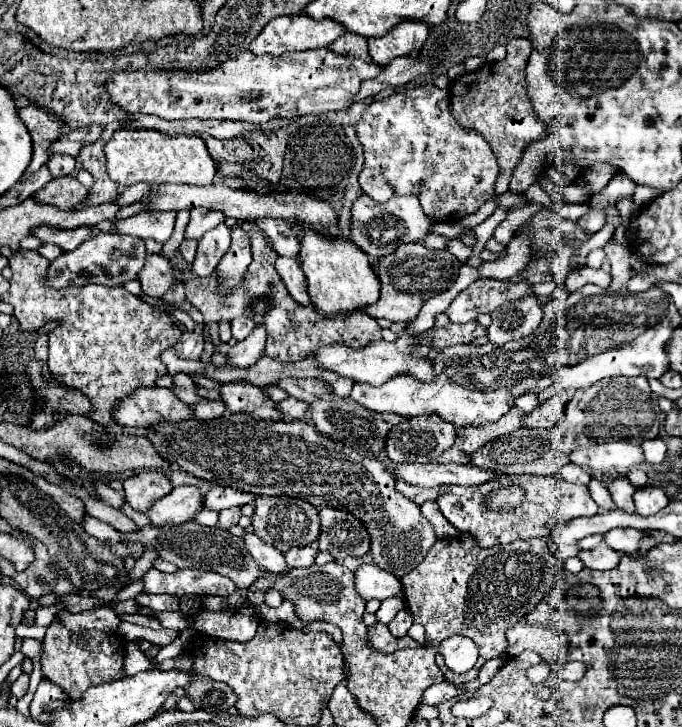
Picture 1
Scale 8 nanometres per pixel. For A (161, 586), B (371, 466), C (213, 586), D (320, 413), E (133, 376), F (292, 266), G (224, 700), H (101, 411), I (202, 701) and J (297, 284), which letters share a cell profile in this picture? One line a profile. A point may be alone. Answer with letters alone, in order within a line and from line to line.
A C
B
D
E H
F J
G I

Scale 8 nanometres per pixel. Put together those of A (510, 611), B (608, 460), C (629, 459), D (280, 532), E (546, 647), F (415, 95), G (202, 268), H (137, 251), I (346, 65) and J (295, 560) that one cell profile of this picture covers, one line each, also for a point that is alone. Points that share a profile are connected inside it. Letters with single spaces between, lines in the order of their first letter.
A
B C
D
E
F
G
H
I
J

